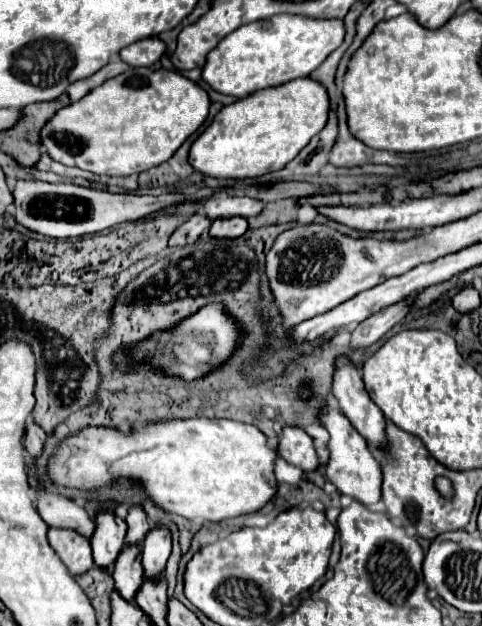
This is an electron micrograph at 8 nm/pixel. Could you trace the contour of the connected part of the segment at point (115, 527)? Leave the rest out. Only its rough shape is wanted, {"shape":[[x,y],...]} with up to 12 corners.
{"shape":[[112,511],[94,517],[92,551],[110,569],[126,537],[126,523]]}

